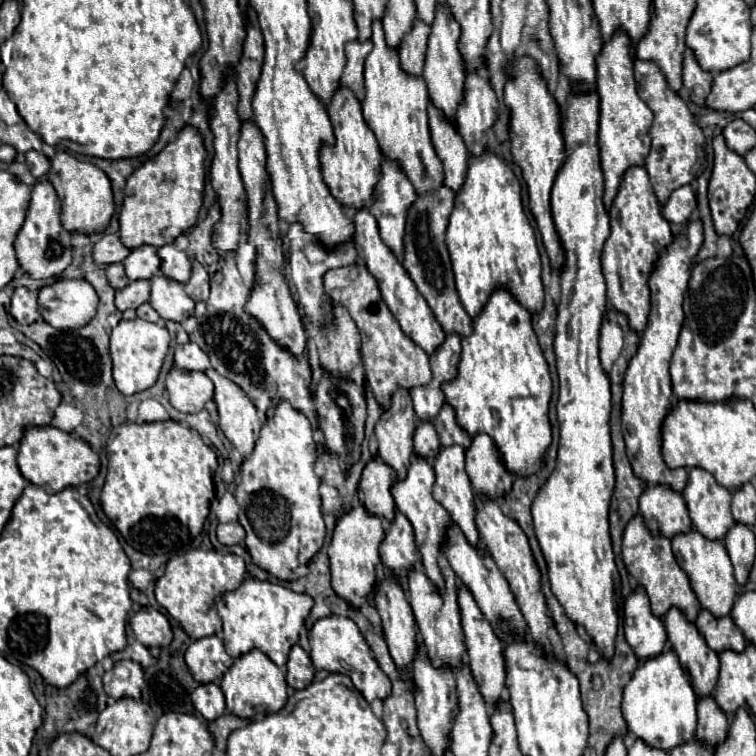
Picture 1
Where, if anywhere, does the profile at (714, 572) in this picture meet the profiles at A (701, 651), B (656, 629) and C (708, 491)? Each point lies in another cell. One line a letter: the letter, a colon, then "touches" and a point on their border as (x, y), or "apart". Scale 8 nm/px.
A: apart
B: apart
C: touches (705, 536)

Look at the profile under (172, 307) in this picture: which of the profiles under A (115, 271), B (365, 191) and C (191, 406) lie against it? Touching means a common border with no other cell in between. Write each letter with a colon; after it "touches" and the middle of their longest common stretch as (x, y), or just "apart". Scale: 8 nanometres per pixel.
A: apart
B: apart
C: apart

